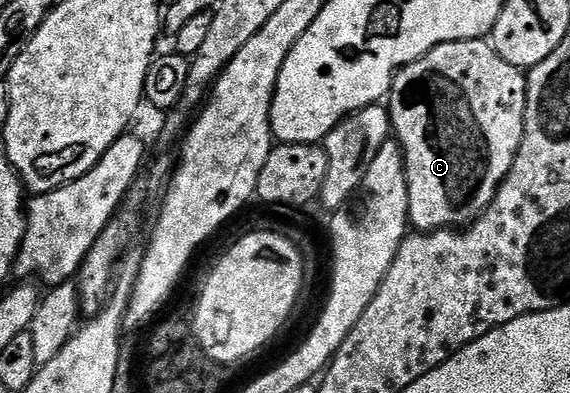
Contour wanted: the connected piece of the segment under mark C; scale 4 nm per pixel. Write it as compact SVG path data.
M471 38L457 42L443 42L434 47L426 56L414 60L408 66L402 66L396 71L392 80L392 89L388 91L386 105L388 114L392 117L392 128L395 141L404 147L404 163L408 177L408 205L409 223L417 231L431 232L433 230L446 230L449 228L467 228L477 222L488 210L500 186L512 170L516 157L520 152L520 145L524 139L524 121L526 120L526 100L528 99L528 80L525 71L518 69L514 64L502 60L498 56L495 46L484 38Z

